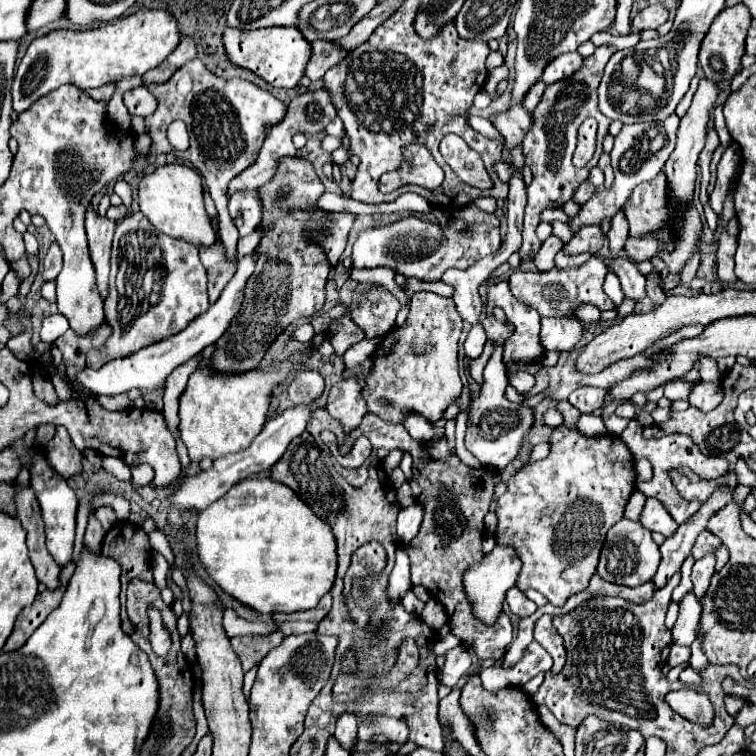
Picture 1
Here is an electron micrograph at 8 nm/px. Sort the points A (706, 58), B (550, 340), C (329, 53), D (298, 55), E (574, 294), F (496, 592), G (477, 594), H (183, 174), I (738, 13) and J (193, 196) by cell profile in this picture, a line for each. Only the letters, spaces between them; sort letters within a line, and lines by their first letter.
A I
B
C
D
E
F G
H J

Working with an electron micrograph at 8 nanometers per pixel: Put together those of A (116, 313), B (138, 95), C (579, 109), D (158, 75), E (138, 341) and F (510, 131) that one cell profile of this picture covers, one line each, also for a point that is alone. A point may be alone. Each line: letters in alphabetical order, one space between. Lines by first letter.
A E
B
C
D
F

